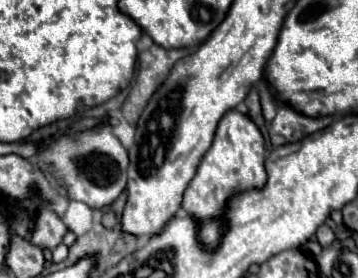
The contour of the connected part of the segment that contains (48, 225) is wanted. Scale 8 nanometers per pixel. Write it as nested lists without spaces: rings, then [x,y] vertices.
[[[51,208],[39,210],[39,218],[35,222],[35,234],[31,238],[31,242],[37,248],[53,252],[63,242],[65,234],[67,234],[67,226]]]

